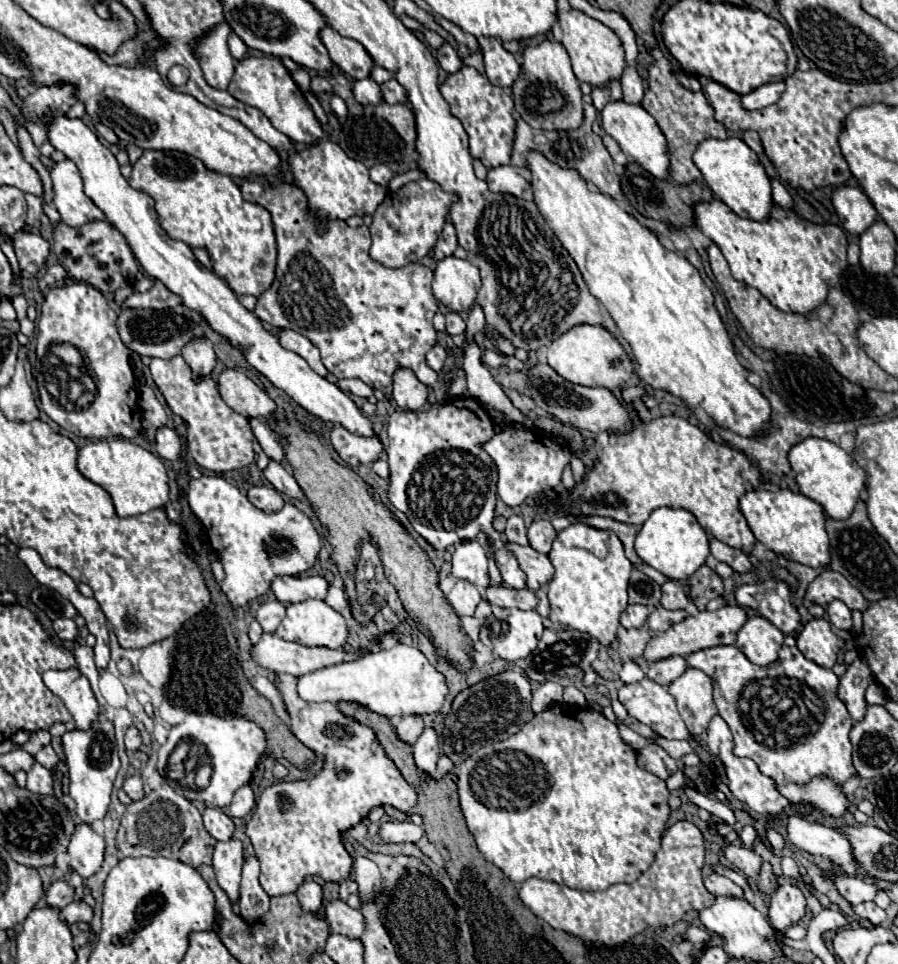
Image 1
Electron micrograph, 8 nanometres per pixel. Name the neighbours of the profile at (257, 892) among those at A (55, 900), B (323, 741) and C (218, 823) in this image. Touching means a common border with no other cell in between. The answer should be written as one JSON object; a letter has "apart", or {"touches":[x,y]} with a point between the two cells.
{"A":"apart","B":{"touches":[259,875]},"C":"apart"}

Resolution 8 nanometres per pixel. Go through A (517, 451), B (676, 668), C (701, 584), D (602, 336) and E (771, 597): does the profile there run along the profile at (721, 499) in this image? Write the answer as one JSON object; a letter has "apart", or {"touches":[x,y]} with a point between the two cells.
{"A":{"touches":[536,494]},"B":"apart","C":"apart","D":"apart","E":"apart"}

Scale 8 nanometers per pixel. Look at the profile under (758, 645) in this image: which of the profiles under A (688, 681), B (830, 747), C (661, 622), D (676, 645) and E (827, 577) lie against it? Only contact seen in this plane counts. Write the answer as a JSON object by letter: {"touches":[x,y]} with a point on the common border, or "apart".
{"A":"apart","B":{"touches":[752,661]},"C":"apart","D":{"touches":[738,631]},"E":"apart"}

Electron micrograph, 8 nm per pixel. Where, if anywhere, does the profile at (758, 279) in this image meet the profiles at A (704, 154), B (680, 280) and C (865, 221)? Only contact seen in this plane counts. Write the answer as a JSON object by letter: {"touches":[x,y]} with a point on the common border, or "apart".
{"A":{"touches":[739,215]},"B":"apart","C":{"touches":[843,229]}}

